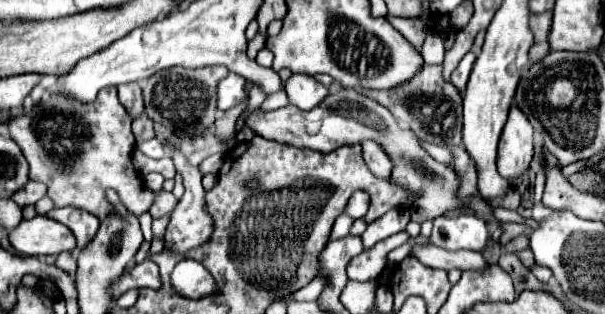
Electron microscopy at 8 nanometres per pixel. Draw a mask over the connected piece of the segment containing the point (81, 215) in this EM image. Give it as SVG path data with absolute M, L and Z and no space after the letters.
M63 207L63 209L51 209L49 219L55 219L59 223L63 223L65 227L69 227L77 239L77 249L83 251L87 247L87 243L97 235L99 229L99 219L95 219L95 215L87 213L87 211L79 211L75 207Z

